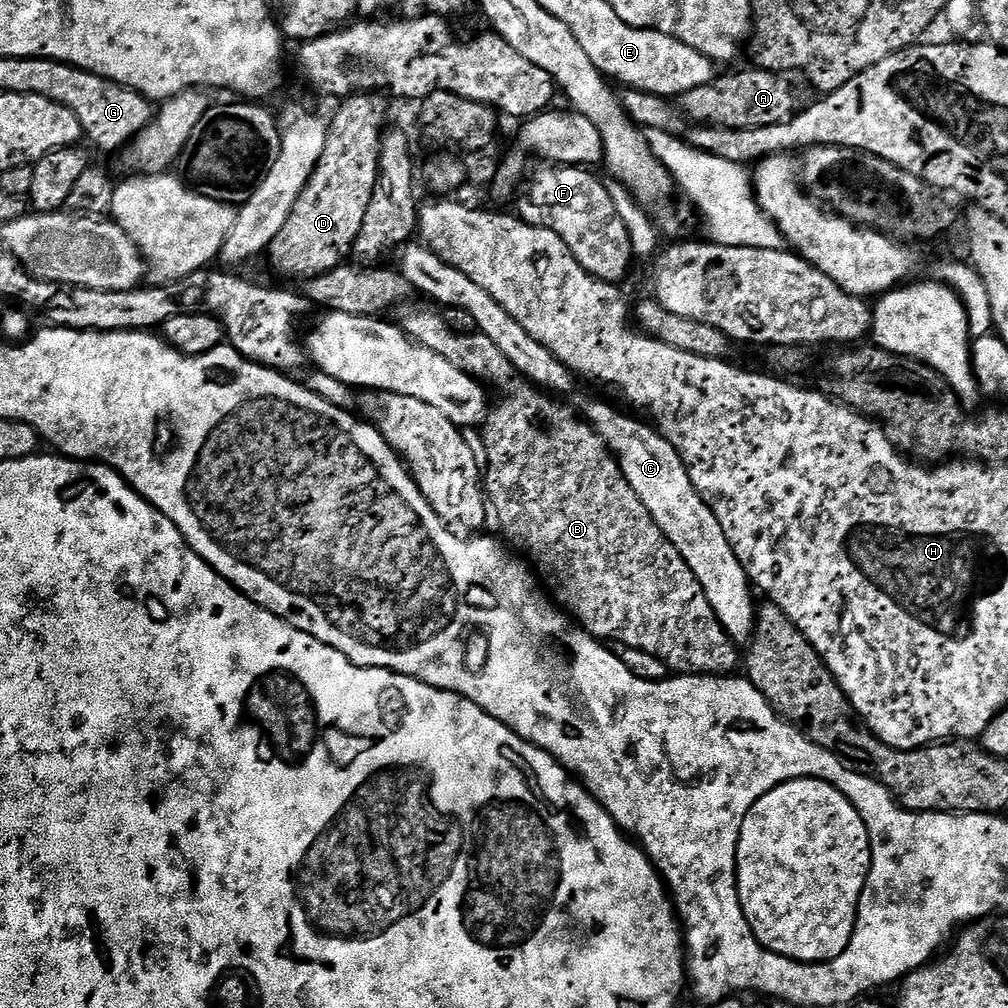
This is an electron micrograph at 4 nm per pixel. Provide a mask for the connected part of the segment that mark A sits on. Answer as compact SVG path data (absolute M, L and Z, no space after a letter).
M755 66L749 68L749 72L736 72L733 76L717 75L708 84L683 93L678 100L680 111L693 125L730 130L780 124L795 116L800 96L796 93L796 84L792 78L779 72L766 72Z

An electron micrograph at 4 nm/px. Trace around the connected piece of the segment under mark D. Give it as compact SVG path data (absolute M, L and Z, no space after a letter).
M355 94L345 96L328 124L326 146L322 150L322 158L318 158L316 169L306 182L294 210L290 210L290 218L286 218L286 226L278 230L270 249L272 268L280 276L289 276L292 280L307 282L313 276L321 276L349 259L352 243L358 238L358 230L362 228L362 218L366 216L366 206L370 206L370 198L374 198L374 182L378 178L378 158L380 157L380 137L385 131L384 119L388 116L388 108L380 94Z

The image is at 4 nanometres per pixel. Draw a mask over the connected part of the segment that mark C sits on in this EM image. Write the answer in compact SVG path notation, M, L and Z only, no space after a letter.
M598 400L586 401L578 412L603 438L604 444L620 463L626 482L630 482L634 494L638 494L642 506L650 510L650 518L654 518L662 534L666 534L674 550L682 554L726 634L737 645L747 645L756 625L757 605L752 604L753 589L742 562L738 562L730 542L726 542L726 534L722 534L718 518L714 518L710 506L706 506L698 490L694 490L694 482L690 482L690 474L678 450L674 450L674 446L670 446L668 439L654 430L651 423L643 424L632 416L623 416Z

